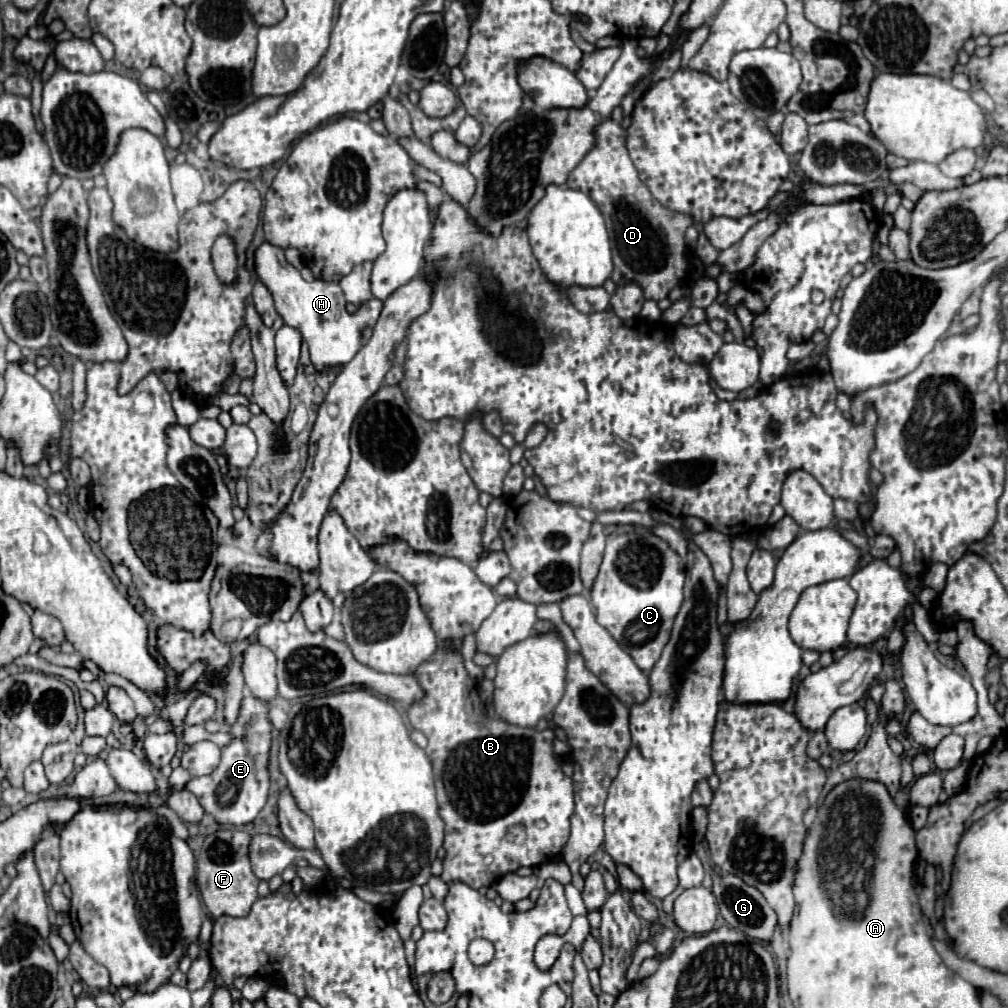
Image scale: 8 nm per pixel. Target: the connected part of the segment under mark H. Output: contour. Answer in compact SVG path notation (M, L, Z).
M264 242L256 248L254 270L260 282L270 290L276 304L276 312L284 318L284 324L300 330L302 338L308 342L312 364L316 368L350 362L360 350L360 330L364 326L374 326L382 312L382 300L372 298L362 304L356 314L348 314L346 302L342 300L342 288L336 282L306 282L300 272L292 264L288 264L288 260L284 258L284 250L270 242Z

